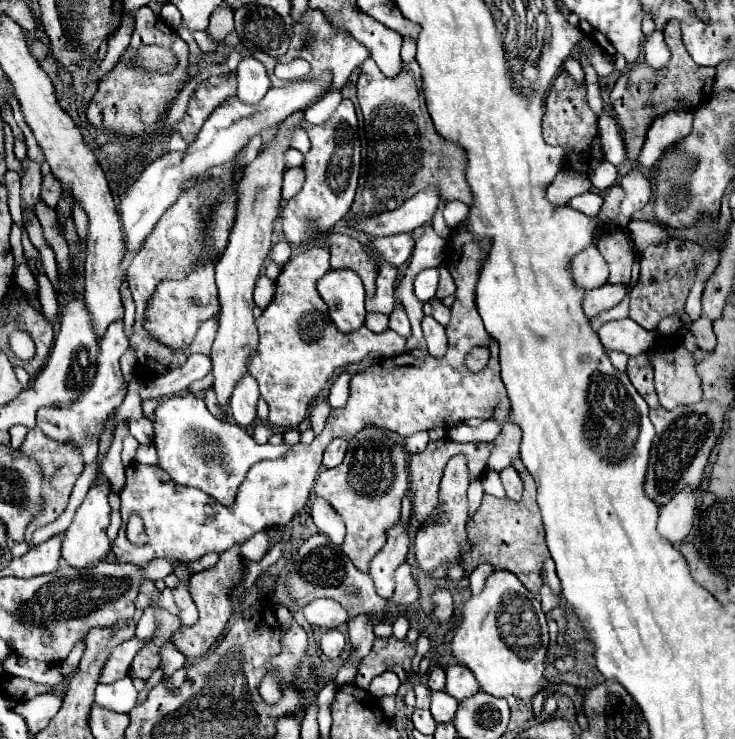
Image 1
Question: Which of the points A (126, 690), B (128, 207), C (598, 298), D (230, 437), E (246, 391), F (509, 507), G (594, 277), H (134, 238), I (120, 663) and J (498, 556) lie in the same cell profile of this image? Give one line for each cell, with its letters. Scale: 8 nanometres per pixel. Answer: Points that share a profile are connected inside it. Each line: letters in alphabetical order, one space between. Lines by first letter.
A
B H
C
D
E
F J
G
I

